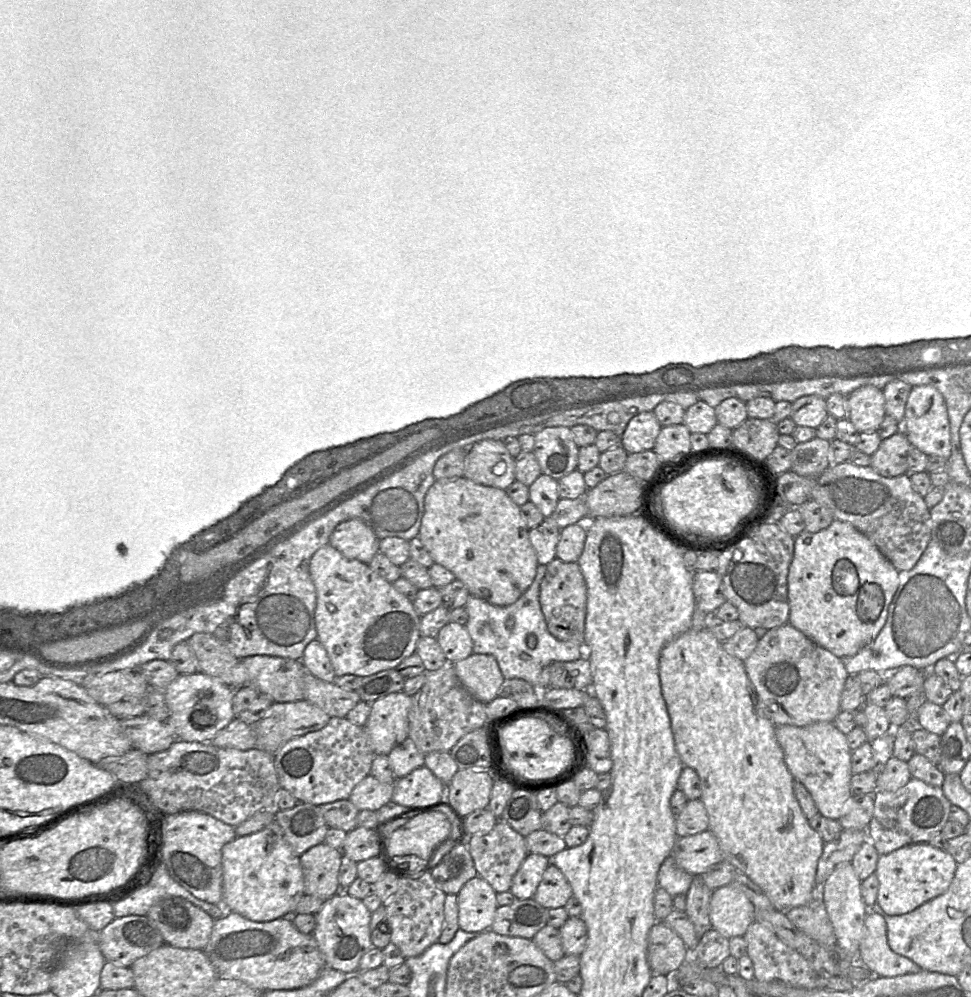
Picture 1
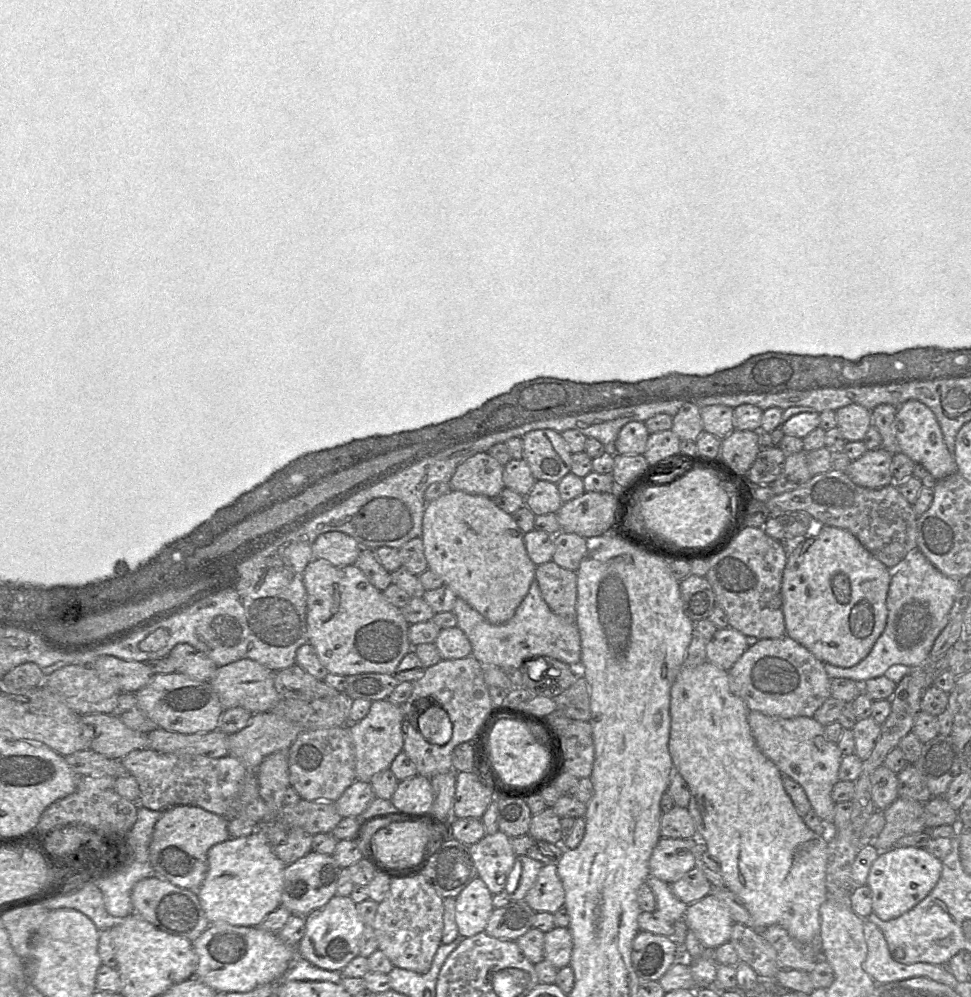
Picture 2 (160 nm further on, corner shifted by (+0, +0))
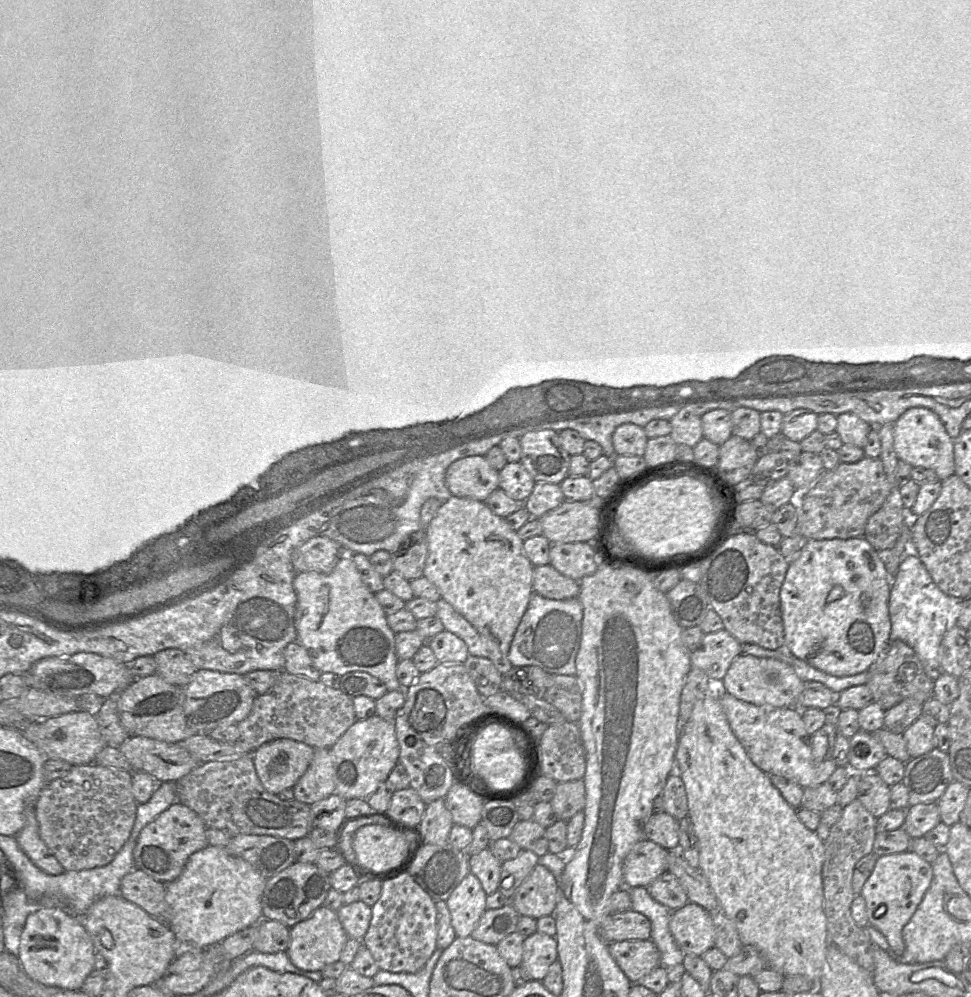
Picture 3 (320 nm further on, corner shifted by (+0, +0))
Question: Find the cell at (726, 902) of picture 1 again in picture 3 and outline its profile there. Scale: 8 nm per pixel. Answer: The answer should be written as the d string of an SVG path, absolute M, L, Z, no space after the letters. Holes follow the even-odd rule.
M688 902L673 911L669 928L676 945L684 955L701 957L714 947L715 928L712 915L695 903Z

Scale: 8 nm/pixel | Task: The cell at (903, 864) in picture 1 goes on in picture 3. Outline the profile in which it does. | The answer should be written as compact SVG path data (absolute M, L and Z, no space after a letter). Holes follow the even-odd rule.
M905 852L878 856L874 869L861 890L866 902L866 916L871 926L880 931L896 955L903 954L902 929L909 922L933 878L932 864L916 853Z

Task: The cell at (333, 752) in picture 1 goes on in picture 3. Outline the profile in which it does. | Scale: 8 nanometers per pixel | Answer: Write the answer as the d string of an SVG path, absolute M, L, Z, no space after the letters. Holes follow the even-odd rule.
M314 748L313 759L306 772L293 786L294 799L312 805L332 795L335 791L335 768L330 748Z

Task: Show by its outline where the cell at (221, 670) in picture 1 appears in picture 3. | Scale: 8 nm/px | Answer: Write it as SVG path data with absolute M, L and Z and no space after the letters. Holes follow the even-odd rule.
M178 649L160 651L153 658L157 665L156 674L175 686L186 686L197 672L187 655Z

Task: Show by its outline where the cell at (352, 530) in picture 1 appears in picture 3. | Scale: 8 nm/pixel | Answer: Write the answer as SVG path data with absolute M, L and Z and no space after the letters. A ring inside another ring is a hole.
M314 537L292 553L296 573L315 571L330 573L343 555L341 546L328 537Z

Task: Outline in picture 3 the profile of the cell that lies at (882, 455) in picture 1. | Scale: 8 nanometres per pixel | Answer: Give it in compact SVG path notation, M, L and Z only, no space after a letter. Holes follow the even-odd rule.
M865 456L855 463L840 462L833 470L823 470L807 488L795 490L789 502L797 509L795 535L803 540L863 537L867 520L882 507L893 491L897 490L888 482L879 457Z

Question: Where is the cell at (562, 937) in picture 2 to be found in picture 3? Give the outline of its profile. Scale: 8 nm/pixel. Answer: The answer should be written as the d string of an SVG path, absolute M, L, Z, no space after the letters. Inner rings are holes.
M535 932L525 939L521 966L532 980L542 981L550 966L557 960L558 951L555 937Z

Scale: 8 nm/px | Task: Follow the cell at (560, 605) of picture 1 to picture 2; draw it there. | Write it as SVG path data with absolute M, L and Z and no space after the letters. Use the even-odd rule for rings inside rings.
M551 560L537 566L535 578L551 610L576 622L577 571L565 569Z

